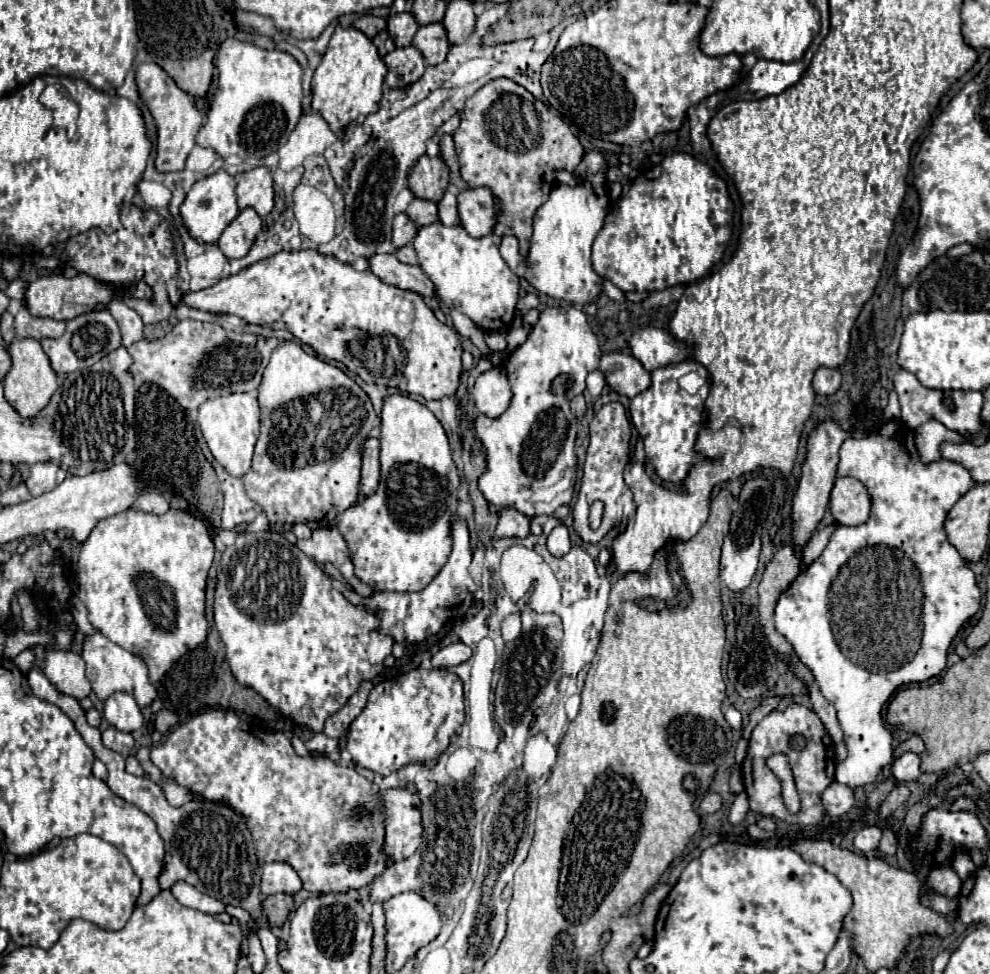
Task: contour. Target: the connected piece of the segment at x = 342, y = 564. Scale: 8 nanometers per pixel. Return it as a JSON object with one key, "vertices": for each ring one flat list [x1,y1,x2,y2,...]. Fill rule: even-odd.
{"vertices":[[335,526,329,528,317,528,313,530,311,538,307,540,297,540,297,548,301,552,305,552,313,562,317,564,327,564,331,562,335,568,341,570,341,574,349,580,349,584,355,588,357,594,361,596,371,596,371,588,361,584,355,576,353,576,353,564,349,558,349,548,347,542,343,540,341,532]]}

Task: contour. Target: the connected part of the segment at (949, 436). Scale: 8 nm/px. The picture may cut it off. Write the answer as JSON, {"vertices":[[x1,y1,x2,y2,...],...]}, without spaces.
{"vertices":[[929,420,915,430,915,446,917,446,917,452,921,456,921,462,931,464,933,460,939,460,941,458,939,446,945,440,949,440,953,444,959,444,959,442,971,442,973,436,971,434,963,436,959,432,949,430,947,426,943,426,937,420]]}

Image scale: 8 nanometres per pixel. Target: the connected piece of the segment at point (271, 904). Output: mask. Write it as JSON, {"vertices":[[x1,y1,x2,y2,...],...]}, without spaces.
{"vertices":[[273,894,263,900,263,914,269,920,271,928,281,928,293,910,293,896,289,894]]}

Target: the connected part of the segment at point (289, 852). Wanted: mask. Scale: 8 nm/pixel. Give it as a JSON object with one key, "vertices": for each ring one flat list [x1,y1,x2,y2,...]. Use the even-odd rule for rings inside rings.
{"vertices":[[209,710,203,712,195,718,191,718,189,722,177,726,175,730,171,730,171,734,167,736,167,740,155,748,151,748,151,762,155,766,159,766,163,770,165,776,171,776,177,780,177,784,189,788,195,794,201,794,207,800,213,802,225,802,229,804,235,812,243,814,247,818,247,826,249,832,257,844,257,858,261,862,287,862,301,878,303,888,309,892,349,892,349,890,357,890,363,888,367,884,371,884,375,878,379,878,385,870,387,870,387,856,383,852,383,844,385,844,385,814,383,814,383,804,381,804,381,788,373,782,369,782,367,778,363,778,361,774,357,774,353,768,345,768,333,760,329,760,327,756,297,756,293,754,293,746,291,740,283,734,283,732,264,732,259,728,253,728,247,724,245,730,245,722,233,712,233,710],[355,808,361,808,363,814,359,814,359,818,351,818]]}

